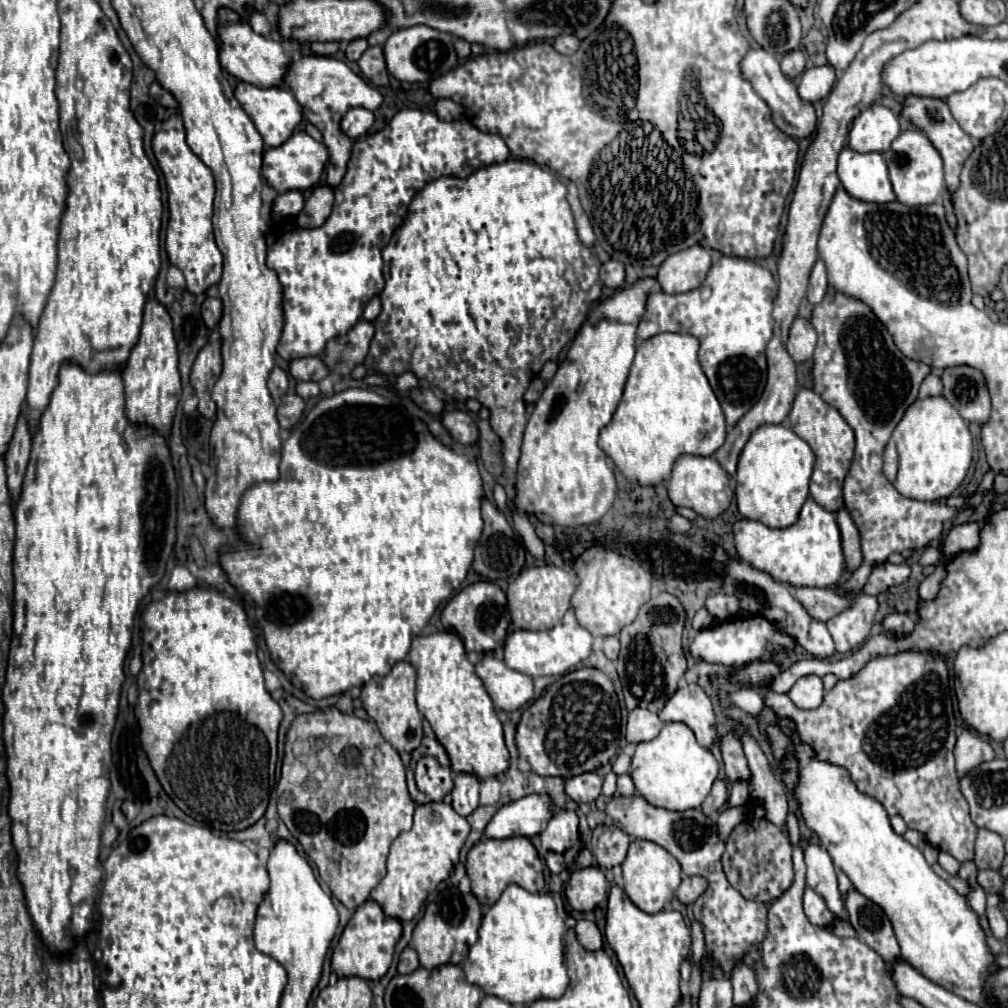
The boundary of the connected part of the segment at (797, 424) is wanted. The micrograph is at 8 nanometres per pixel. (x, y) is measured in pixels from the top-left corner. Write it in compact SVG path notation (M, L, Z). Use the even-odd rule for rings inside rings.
M807 387L799 389L793 409L789 413L789 421L791 421L791 429L803 441L807 441L815 453L815 469L809 485L811 499L819 503L823 509L837 513L843 507L843 481L853 463L853 449L855 449L853 429L835 407L825 403L819 393Z

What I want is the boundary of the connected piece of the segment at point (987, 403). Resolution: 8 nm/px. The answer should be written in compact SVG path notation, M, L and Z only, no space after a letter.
M961 365L945 369L943 397L957 409L967 423L983 425L991 413L991 399L981 371Z

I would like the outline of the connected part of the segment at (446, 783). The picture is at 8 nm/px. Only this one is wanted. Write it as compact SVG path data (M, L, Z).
M425 737L421 747L413 751L413 755L419 755L415 763L415 781L419 791L423 791L431 801L443 801L443 797L453 789L453 777L441 767L435 757L435 747L437 741Z

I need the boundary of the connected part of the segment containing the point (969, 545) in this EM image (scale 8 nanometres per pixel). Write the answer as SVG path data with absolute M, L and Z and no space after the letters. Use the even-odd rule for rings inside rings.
M983 521L955 525L949 535L943 541L944 554L957 554L959 551L975 551L979 545L979 531L983 527Z

